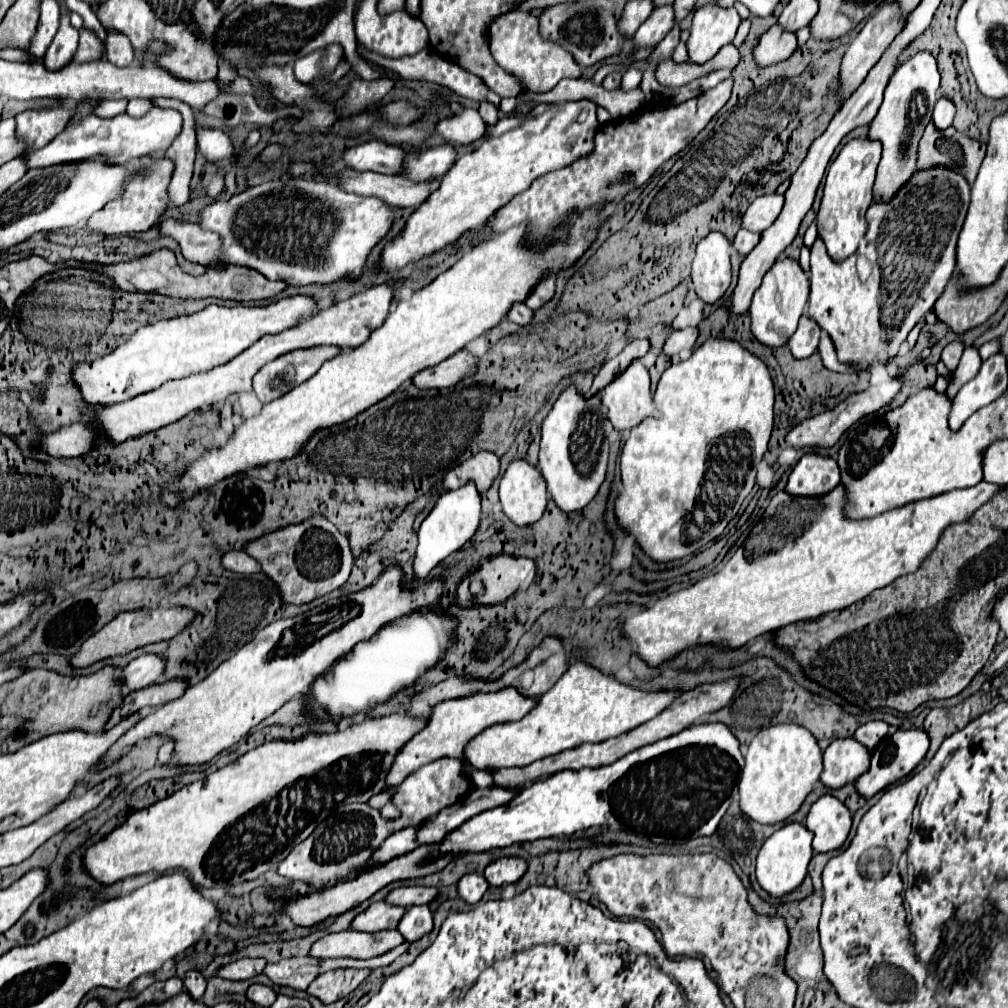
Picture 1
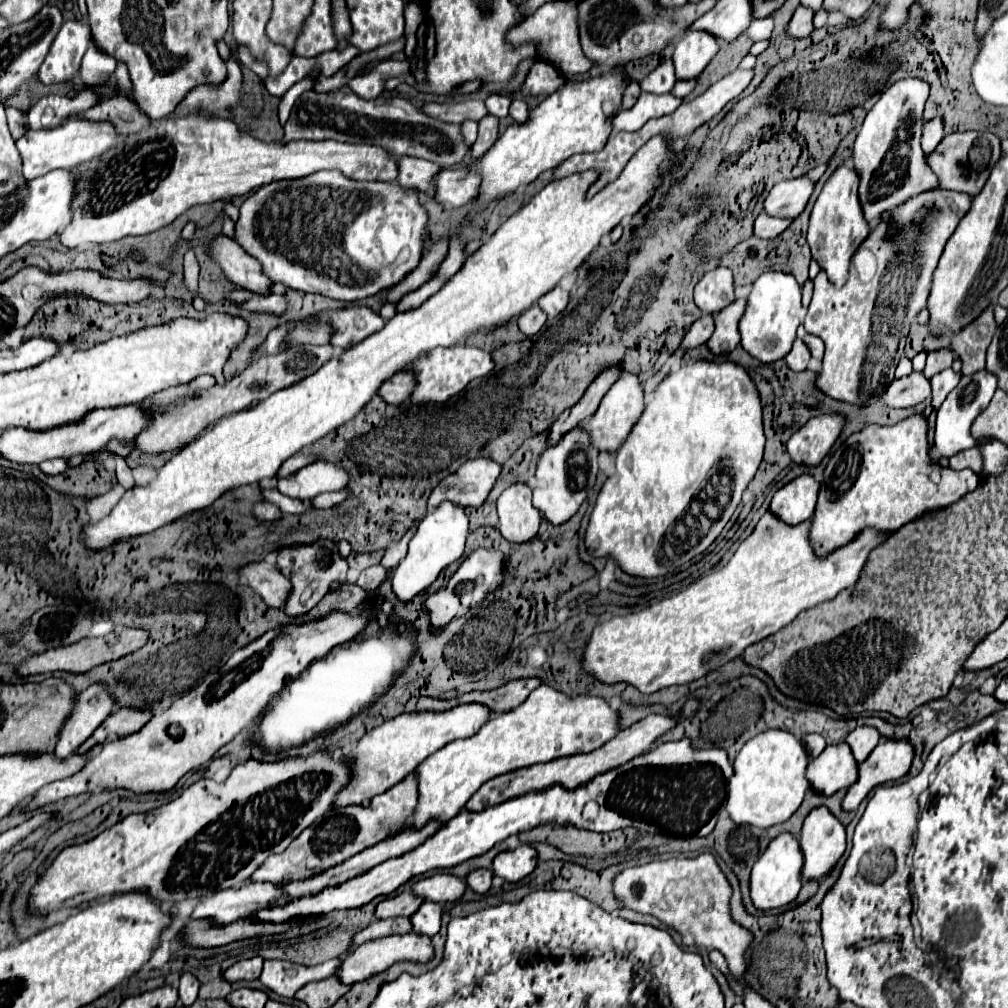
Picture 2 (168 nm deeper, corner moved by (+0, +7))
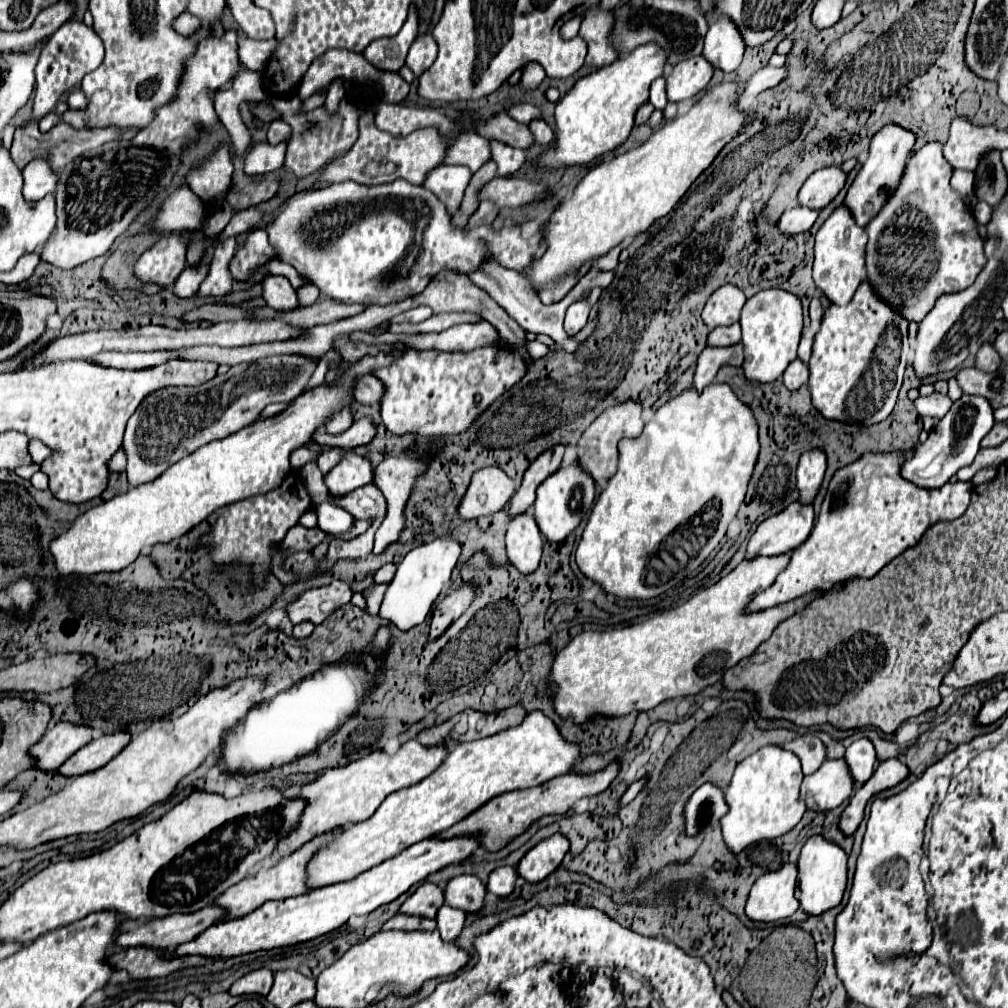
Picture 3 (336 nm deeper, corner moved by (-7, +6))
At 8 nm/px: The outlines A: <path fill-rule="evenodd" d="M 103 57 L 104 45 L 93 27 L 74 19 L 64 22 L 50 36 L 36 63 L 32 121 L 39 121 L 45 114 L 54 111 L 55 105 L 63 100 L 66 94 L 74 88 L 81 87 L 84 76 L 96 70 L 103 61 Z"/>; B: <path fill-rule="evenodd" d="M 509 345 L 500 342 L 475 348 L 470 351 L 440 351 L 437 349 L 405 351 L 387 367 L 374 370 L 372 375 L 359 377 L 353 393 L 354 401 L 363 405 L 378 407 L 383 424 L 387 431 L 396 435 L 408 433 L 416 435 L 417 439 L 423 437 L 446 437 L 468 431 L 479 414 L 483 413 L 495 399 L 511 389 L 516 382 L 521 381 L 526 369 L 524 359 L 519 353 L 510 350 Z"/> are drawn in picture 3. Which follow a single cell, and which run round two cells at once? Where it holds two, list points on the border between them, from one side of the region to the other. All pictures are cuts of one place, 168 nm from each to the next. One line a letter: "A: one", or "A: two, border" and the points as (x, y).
A: one
B: two, border (372, 375), (375, 375), (385, 386), (383, 395), (379, 399), (379, 407)

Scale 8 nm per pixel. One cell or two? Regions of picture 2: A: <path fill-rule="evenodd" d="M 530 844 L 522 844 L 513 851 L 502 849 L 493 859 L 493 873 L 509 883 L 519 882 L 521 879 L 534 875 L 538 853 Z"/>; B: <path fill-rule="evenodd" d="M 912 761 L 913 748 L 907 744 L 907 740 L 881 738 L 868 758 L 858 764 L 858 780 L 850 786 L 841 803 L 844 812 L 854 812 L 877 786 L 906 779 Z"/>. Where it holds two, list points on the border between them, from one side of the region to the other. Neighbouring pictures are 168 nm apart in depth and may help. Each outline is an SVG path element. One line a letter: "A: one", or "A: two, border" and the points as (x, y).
A: one
B: one

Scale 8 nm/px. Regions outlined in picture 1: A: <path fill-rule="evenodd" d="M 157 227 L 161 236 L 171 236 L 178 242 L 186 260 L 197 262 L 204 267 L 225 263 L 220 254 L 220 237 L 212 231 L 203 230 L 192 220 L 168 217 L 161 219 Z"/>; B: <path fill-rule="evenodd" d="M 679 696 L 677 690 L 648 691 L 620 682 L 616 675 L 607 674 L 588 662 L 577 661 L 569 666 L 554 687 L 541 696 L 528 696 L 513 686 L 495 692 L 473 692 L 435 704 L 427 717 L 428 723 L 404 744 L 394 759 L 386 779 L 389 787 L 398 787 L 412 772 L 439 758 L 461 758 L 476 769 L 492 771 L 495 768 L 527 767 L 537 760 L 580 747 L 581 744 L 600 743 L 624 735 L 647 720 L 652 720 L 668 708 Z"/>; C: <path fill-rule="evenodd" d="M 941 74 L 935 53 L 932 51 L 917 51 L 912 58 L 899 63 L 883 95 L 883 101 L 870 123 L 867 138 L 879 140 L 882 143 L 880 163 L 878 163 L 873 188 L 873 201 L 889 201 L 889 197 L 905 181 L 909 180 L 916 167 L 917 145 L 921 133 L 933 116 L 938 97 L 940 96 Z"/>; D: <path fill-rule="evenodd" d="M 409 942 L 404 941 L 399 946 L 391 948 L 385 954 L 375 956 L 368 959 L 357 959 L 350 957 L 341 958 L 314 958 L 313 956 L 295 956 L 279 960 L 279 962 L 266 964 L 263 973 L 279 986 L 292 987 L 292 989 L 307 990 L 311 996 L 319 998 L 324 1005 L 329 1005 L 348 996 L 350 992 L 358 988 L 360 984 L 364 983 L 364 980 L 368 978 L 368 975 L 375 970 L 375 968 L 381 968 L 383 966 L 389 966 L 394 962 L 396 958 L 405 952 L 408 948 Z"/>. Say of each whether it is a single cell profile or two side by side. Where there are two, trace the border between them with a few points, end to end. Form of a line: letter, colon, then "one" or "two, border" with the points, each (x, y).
A: one
B: two, border (537, 697), (535, 704), (520, 719), (495, 723), (480, 731), (467, 744), (463, 758)
C: one
D: two, border (371, 970), (365, 966), (330, 969), (320, 973), (307, 989)

